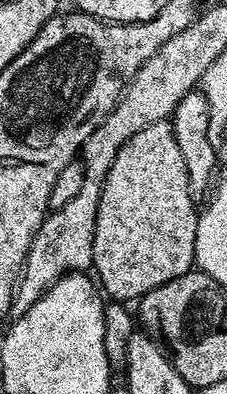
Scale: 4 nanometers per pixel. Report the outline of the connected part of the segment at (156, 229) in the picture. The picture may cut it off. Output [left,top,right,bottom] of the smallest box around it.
[92,120,197,302]

